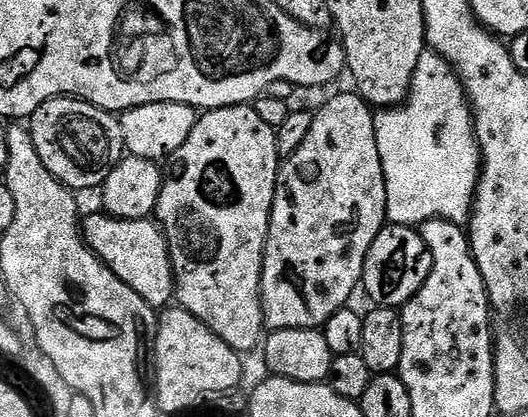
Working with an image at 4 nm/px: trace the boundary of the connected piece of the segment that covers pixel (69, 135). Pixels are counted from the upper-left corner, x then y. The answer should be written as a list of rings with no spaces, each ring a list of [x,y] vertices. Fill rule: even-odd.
[[[54,97],[37,107],[29,119],[29,132],[41,163],[72,191],[98,190],[124,152],[118,120],[106,109],[73,97]]]

